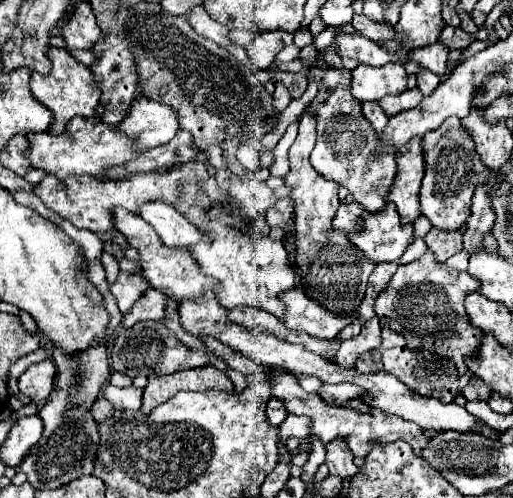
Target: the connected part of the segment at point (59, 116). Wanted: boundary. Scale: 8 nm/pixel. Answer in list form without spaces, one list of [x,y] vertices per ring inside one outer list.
[[[49,48],[47,56],[51,60],[51,72],[45,78],[41,78],[41,74],[33,72],[31,74],[31,92],[41,104],[45,104],[53,112],[55,122],[49,128],[49,132],[59,134],[61,130],[65,130],[65,126],[71,118],[95,116],[95,106],[101,100],[101,90],[99,90],[99,86],[93,84],[95,78],[91,74],[91,70],[87,66],[83,66],[81,62],[77,62],[65,48]]]

